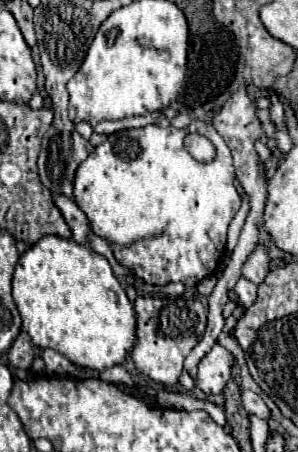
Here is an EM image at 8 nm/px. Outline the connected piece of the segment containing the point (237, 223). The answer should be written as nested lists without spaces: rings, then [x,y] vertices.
[[[244,193],[242,195],[241,207],[238,210],[237,214],[235,214],[228,228],[227,242],[226,242],[227,256],[231,255],[231,252],[233,252],[233,249],[237,245],[239,235],[245,224],[245,220],[249,212],[249,209],[250,209],[250,205],[249,205],[248,196],[246,193]]]

